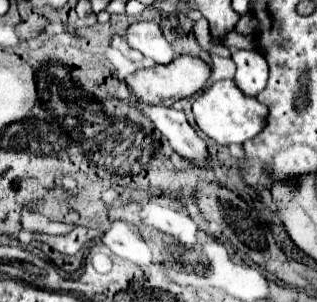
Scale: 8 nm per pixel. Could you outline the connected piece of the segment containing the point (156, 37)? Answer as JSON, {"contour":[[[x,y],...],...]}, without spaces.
{"contour":[[[140,21],[128,27],[126,41],[132,49],[138,49],[144,57],[152,57],[154,63],[168,63],[176,55],[168,43],[168,39],[162,35],[160,25],[154,21]]]}

